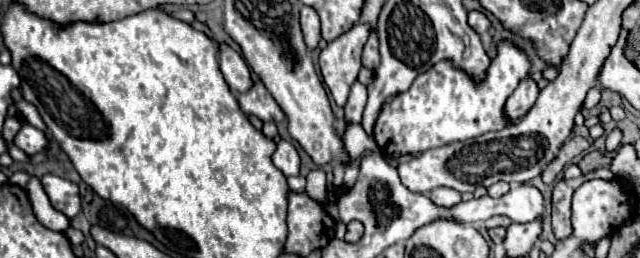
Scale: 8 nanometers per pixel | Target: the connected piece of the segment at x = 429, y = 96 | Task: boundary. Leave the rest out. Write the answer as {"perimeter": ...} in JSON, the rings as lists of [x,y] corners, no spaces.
{"perimeter":[[[508,42],[498,46],[498,56],[492,60],[488,76],[480,86],[472,84],[472,80],[464,72],[458,72],[450,62],[438,62],[430,72],[418,76],[408,92],[394,96],[382,106],[374,128],[380,150],[390,156],[420,154],[436,146],[462,142],[510,126],[512,122],[502,116],[502,104],[518,82],[528,76],[528,68],[528,58]]]}

